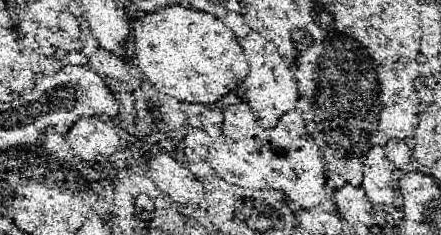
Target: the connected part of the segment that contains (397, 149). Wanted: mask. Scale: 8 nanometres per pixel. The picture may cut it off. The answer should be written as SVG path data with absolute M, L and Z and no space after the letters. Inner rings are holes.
M391 139L387 143L385 153L387 153L387 159L391 161L391 165L397 169L403 169L411 161L411 149L399 139Z

